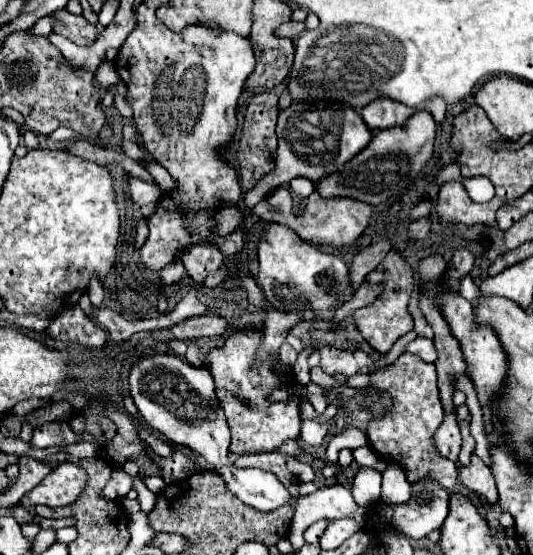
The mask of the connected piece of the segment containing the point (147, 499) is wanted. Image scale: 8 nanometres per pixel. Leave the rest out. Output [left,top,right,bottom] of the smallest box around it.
[134,481,156,511]

